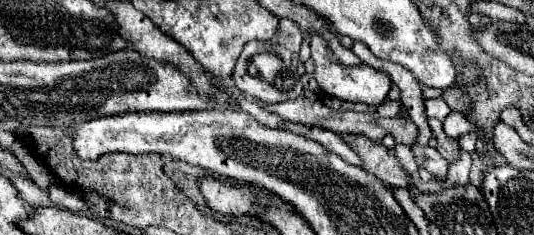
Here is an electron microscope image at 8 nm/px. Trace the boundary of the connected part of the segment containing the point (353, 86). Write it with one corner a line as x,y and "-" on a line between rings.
314,35
312,41
310,41
310,49
312,49
310,59
314,61
314,79
318,81
318,85
320,85
320,89
322,89
324,93
328,93
328,95
332,95
332,97
338,97
338,99
344,99
344,101
352,101
352,103
360,101
360,103
376,105
376,107
386,99
386,95
388,95
388,91
390,91
390,87
392,87
392,81
390,81
390,77
388,77
386,73
376,71
376,69
370,67
370,65
348,67
348,65
338,63
338,61
334,59
332,51
328,49
326,41
320,39
320,37
316,37
316,35

